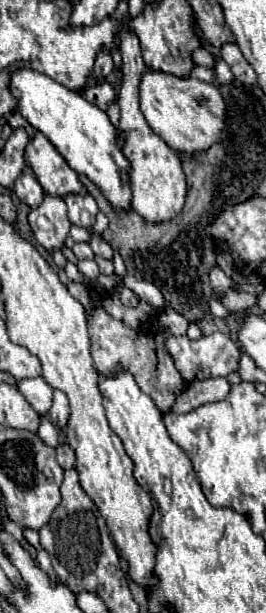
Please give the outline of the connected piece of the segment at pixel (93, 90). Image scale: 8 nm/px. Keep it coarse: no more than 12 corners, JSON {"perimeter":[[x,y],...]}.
{"perimeter":[[93,82],[81,90],[85,100],[101,110],[115,102],[111,82]]}

